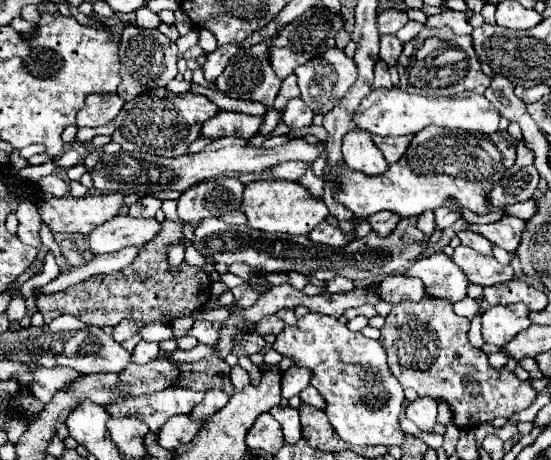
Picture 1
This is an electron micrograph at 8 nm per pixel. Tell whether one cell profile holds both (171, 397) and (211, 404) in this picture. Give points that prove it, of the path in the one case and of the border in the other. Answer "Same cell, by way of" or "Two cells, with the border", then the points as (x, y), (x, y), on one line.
Two cells, with the border (191, 413), (192, 410), (194, 410), (194, 408), (198, 404), (200, 404), (200, 402), (202, 402), (202, 400), (204, 399), (205, 392)

